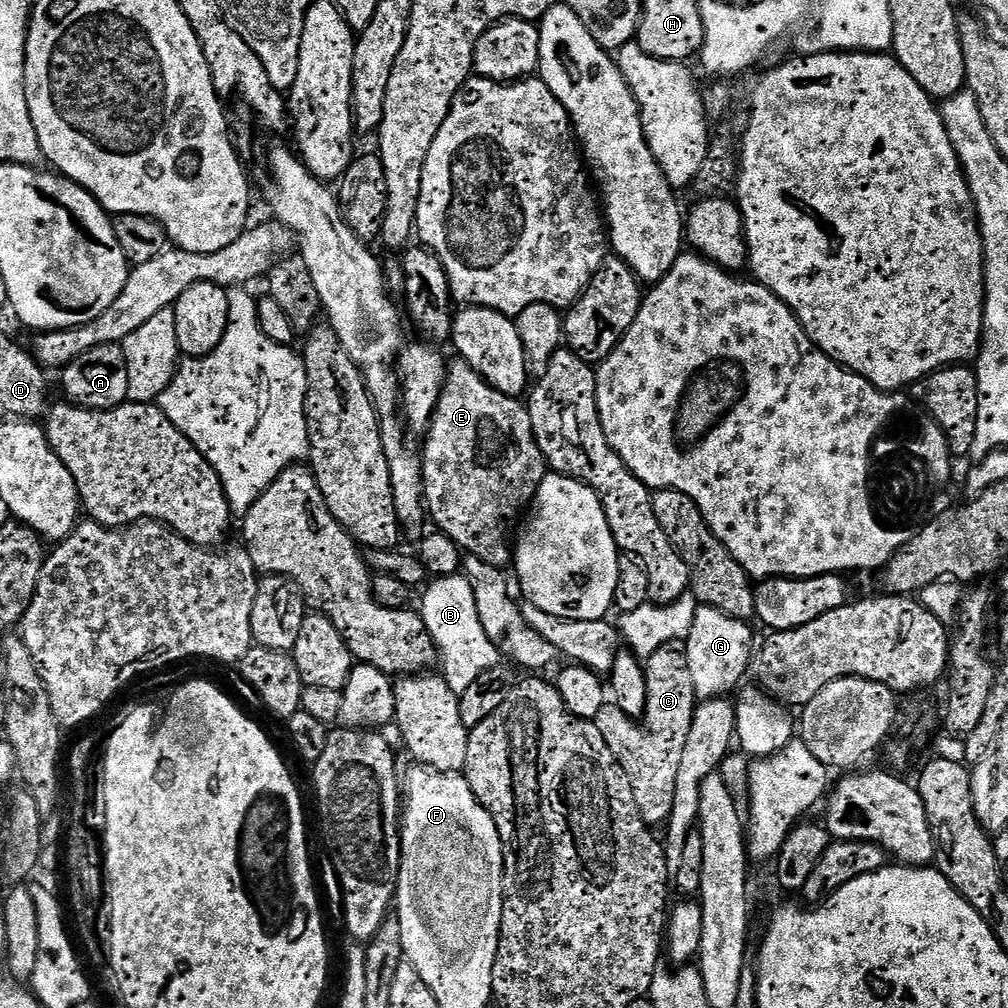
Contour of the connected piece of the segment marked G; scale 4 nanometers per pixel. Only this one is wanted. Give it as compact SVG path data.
M717 606L697 607L694 614L694 626L690 626L690 634L686 638L686 651L690 662L690 674L694 677L694 690L701 701L718 700L735 693L741 687L740 679L747 672L749 675L750 665L754 660L754 644L752 648L752 632L748 627L749 625L745 621L728 616Z

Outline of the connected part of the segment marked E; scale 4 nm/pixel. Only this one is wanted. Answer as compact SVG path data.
M456 358L453 361L448 364L448 375L444 377L445 386L440 395L440 401L436 407L436 412L432 416L432 422L428 425L428 431L423 437L423 440L425 439L424 454L422 453L423 503L426 505L426 512L430 520L432 516L433 522L437 524L435 527L442 530L467 555L473 556L474 558L482 558L482 562L490 562L490 566L494 566L495 568L507 569L514 560L514 544L510 536L508 540L508 531L511 530L512 523L516 519L519 521L525 515L529 505L535 501L538 486L543 482L546 475L546 461L542 450L538 446L538 442L534 438L534 430L530 422L527 403L523 399L502 394L494 386L490 386L465 360Z

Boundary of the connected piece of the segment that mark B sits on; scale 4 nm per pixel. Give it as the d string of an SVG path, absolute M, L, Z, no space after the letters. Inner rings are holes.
M464 575L433 579L424 590L418 611L426 622L430 638L436 644L439 667L444 667L444 680L450 686L450 690L457 694L465 692L483 672L489 672L501 663L500 651L496 649L494 642L490 642L490 638L486 638L486 630L482 630L482 622L478 622L474 590L470 590L470 582Z

